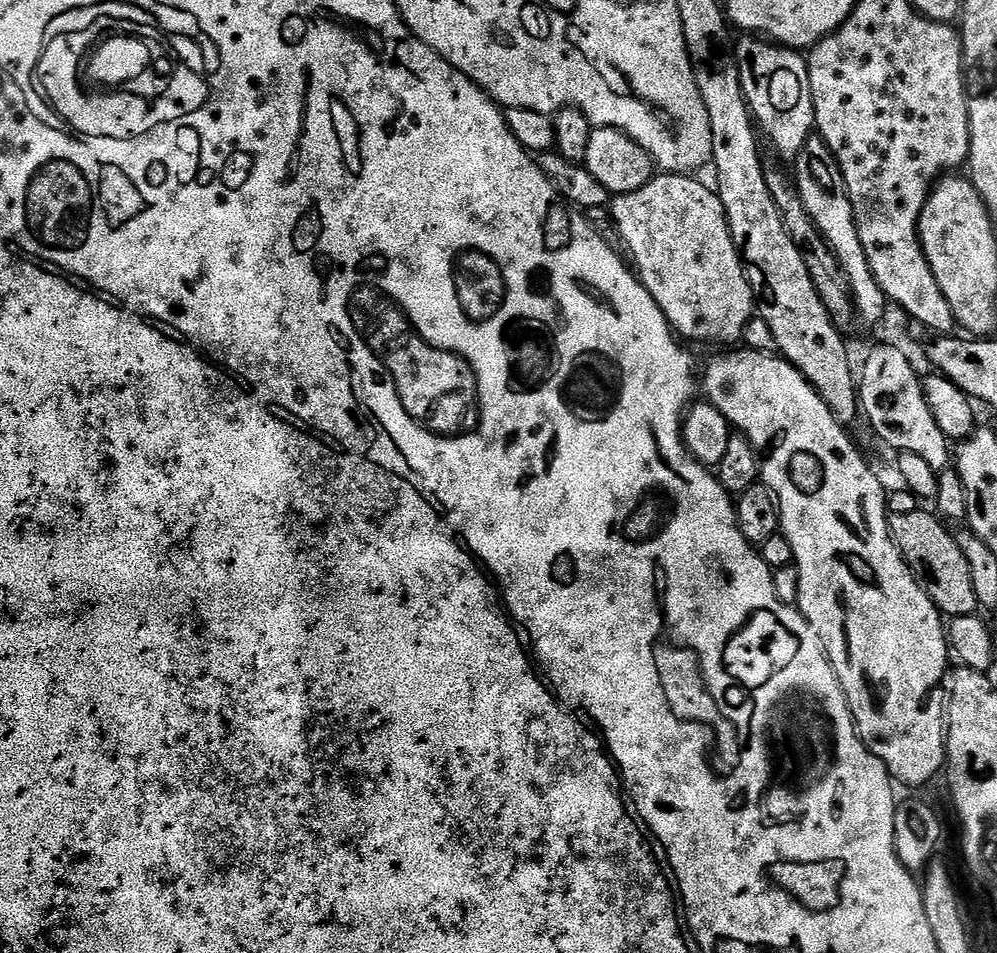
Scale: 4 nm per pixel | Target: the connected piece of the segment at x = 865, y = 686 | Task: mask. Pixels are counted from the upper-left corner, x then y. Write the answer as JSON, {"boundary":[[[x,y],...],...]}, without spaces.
{"boundary":[[[736,350],[725,351],[728,352],[725,356],[716,356],[709,362],[708,369],[704,372],[704,380],[702,376],[702,392],[703,388],[705,392],[703,395],[707,402],[722,412],[739,435],[745,436],[752,443],[752,449],[756,451],[760,461],[759,479],[776,495],[776,501],[780,503],[782,534],[790,542],[794,567],[800,575],[798,610],[824,646],[824,652],[827,653],[834,674],[840,683],[840,690],[844,693],[843,703],[856,724],[856,733],[860,735],[862,743],[883,762],[893,781],[900,783],[901,780],[902,783],[916,788],[919,784],[934,779],[936,771],[939,768],[941,771],[946,764],[946,712],[941,701],[940,704],[936,701],[936,691],[939,688],[941,691],[946,680],[946,673],[950,668],[950,663],[948,664],[950,645],[942,613],[936,609],[934,602],[926,594],[926,590],[922,590],[919,582],[912,577],[912,571],[908,569],[904,556],[892,540],[892,534],[888,531],[890,513],[886,488],[880,485],[879,478],[872,473],[872,468],[864,461],[863,454],[852,445],[851,438],[844,433],[847,432],[845,425],[836,419],[835,414],[828,408],[828,403],[820,397],[811,382],[794,365],[789,364],[779,355],[751,350],[732,351]]]}

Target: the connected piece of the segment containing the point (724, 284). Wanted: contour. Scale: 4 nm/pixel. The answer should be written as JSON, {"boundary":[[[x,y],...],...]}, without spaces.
{"boundary":[[[688,174],[653,175],[652,180],[642,186],[642,190],[615,197],[610,204],[610,213],[628,247],[630,260],[632,255],[631,263],[639,275],[640,283],[652,295],[673,329],[685,341],[709,340],[712,344],[732,346],[735,340],[737,343],[743,337],[746,322],[754,315],[752,287],[748,285],[748,276],[744,273],[740,254],[732,241],[720,193],[709,185],[708,189],[696,179],[700,178]]]}

